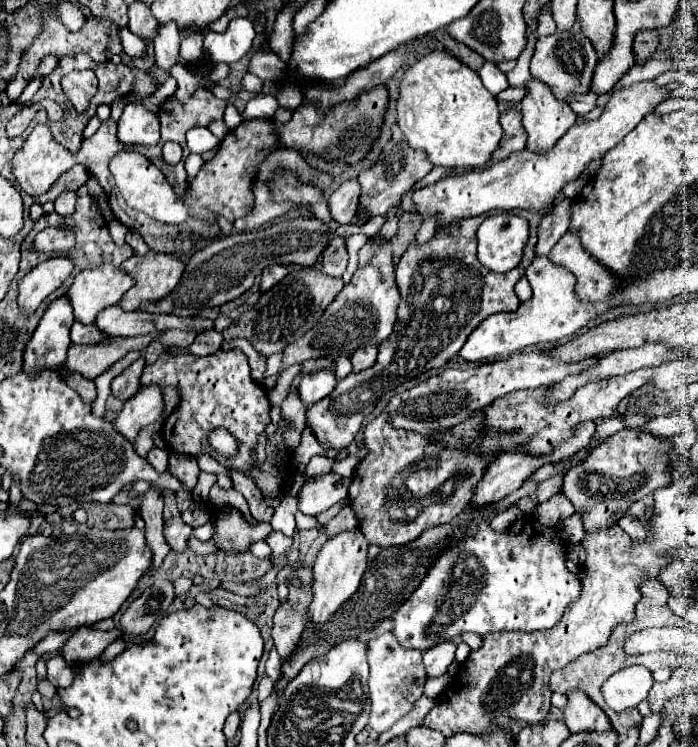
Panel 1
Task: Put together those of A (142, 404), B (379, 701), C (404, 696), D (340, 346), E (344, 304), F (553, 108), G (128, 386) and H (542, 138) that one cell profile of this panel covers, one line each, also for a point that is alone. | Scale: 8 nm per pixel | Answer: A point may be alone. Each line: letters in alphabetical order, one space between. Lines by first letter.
A
B C
D E
F H
G

